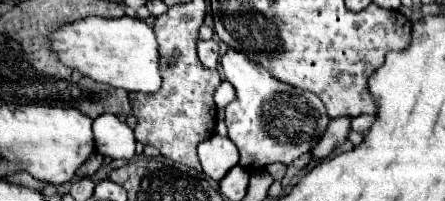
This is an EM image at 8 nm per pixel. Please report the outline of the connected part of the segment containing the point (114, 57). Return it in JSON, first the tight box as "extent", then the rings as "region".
{"extent":[52,16,162,92],"region":[[[90,16],[58,28],[52,34],[52,46],[60,62],[80,70],[96,82],[124,88],[128,92],[156,92],[162,84],[158,68],[158,42],[154,30],[140,18],[98,18]]]}

